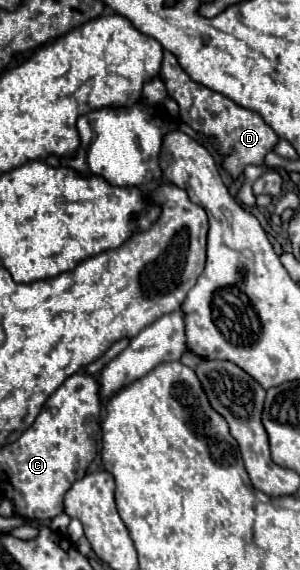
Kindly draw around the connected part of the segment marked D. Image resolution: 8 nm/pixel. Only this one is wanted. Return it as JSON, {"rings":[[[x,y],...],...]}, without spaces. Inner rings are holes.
{"rings":[[[165,51],[165,59],[163,59],[163,67],[159,73],[161,81],[167,87],[167,95],[173,97],[179,107],[181,107],[181,119],[199,133],[205,133],[205,137],[211,141],[211,145],[225,153],[225,169],[231,173],[231,177],[241,175],[243,167],[247,167],[249,163],[263,163],[265,153],[273,151],[279,137],[275,135],[275,131],[263,121],[263,117],[255,111],[249,111],[241,105],[237,105],[235,101],[231,101],[229,97],[215,93],[211,89],[207,89],[205,85],[193,81],[183,67],[179,65],[177,57],[171,51]]]}

